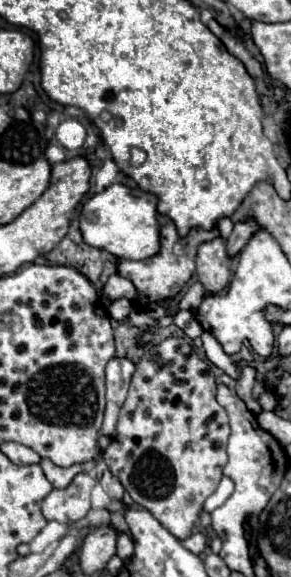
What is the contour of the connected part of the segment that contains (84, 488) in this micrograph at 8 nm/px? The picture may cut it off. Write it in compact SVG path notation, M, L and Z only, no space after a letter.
M77 474L71 486L67 486L65 490L53 490L43 500L43 516L47 520L63 524L81 520L91 508L91 490L93 478L89 474Z

